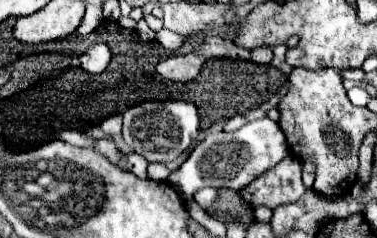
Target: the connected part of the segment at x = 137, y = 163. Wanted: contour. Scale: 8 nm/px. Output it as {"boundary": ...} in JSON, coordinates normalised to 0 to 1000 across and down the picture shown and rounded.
{"boundary":[[[345,639],[345,647],[324,647],[324,664],[334,672],[334,714],[340,714],[340,723],[350,723],[355,739],[366,739],[366,748],[377,748],[377,756],[393,748],[393,731],[387,731],[393,681],[387,681],[371,647]]]}

